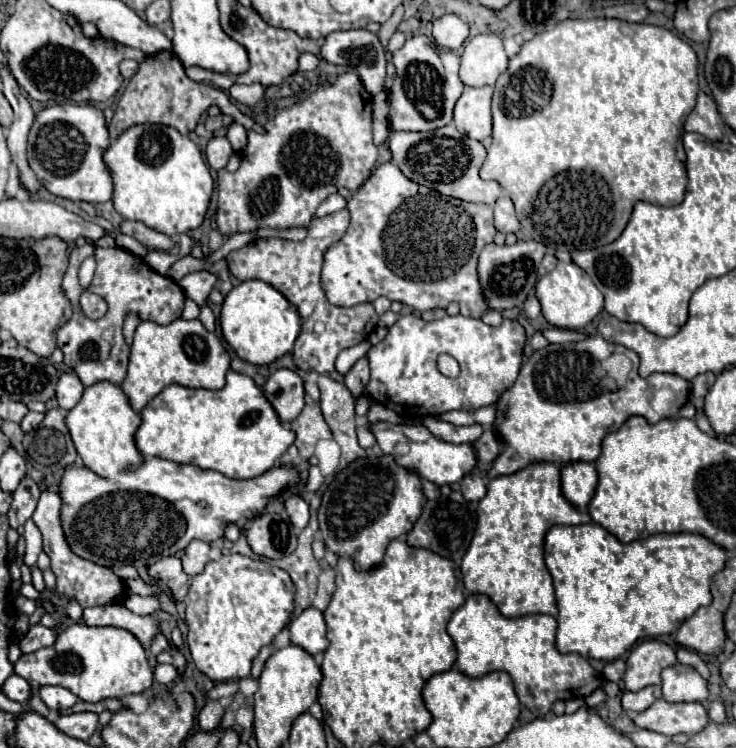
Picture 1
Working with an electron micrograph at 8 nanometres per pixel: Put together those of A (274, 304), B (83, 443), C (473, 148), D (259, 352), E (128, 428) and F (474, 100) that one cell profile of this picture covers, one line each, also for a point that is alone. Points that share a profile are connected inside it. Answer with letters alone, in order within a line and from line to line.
A D
B E
C
F

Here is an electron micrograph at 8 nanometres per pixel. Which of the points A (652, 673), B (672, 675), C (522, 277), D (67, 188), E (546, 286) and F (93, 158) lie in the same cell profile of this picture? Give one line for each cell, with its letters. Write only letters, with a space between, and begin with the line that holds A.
A
B
C
D F
E

